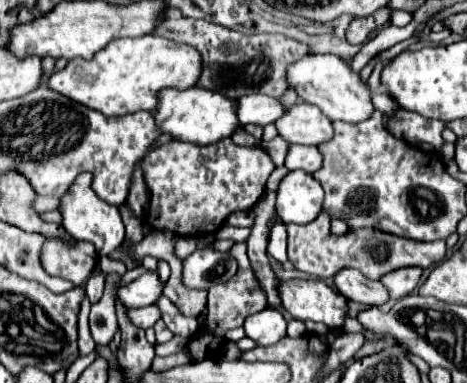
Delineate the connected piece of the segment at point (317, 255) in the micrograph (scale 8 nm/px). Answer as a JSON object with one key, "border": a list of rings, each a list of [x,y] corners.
{"border":[[[321,211],[321,215],[305,225],[287,225],[289,233],[289,261],[305,273],[311,273],[321,279],[331,279],[341,269],[357,269],[369,279],[381,279],[387,271],[397,271],[403,267],[435,267],[445,259],[445,241],[421,243],[405,237],[397,237],[391,233],[383,233],[379,229],[359,229],[347,231],[343,235],[331,233],[331,217]]]}

